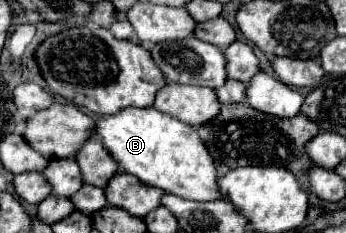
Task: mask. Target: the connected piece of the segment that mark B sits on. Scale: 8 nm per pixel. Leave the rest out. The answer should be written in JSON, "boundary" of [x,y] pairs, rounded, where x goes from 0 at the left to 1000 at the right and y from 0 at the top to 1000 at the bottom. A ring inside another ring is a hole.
{"boundary":[[[367,459],[350,485],[303,494],[275,528],[275,588],[315,639],[350,734],[402,760],[419,794],[460,803],[477,828],[552,863],[639,854],[627,803],[627,708],[610,657],[598,657],[587,605],[575,605],[569,554],[454,476],[448,459]]]}

